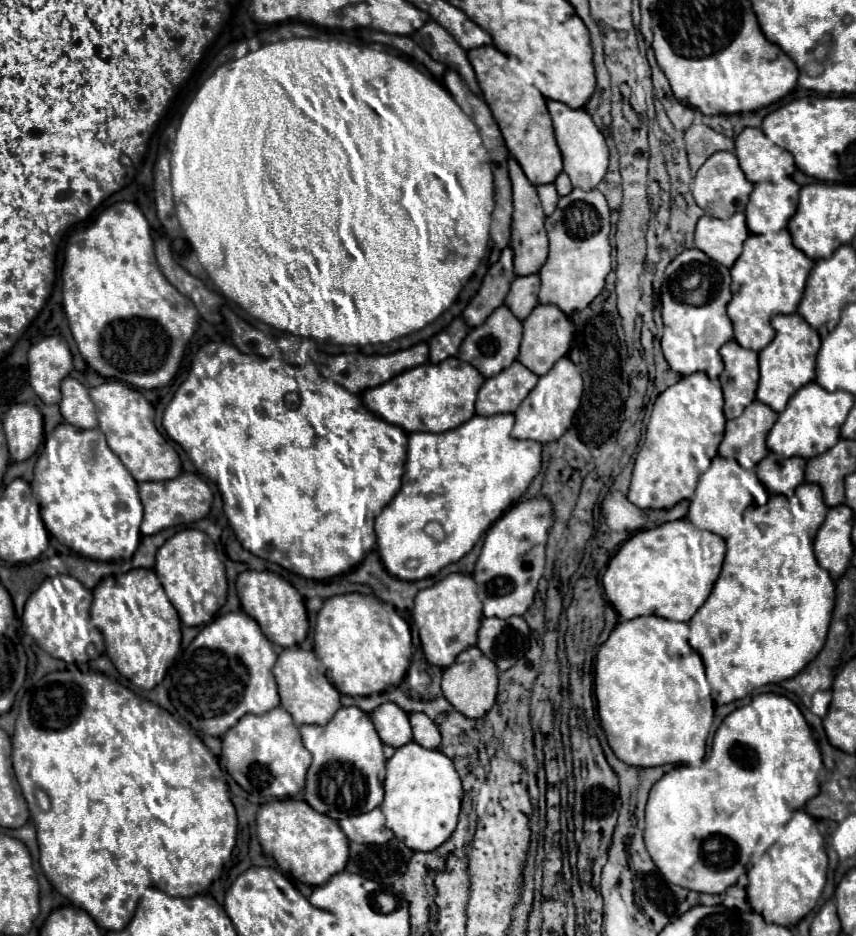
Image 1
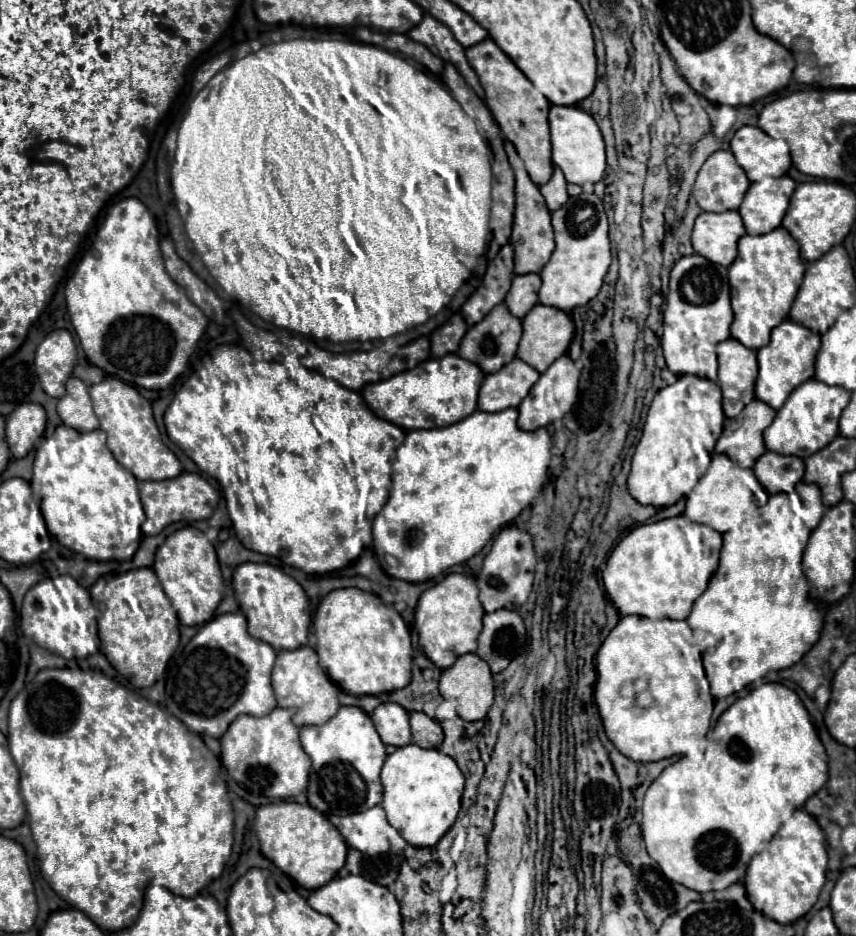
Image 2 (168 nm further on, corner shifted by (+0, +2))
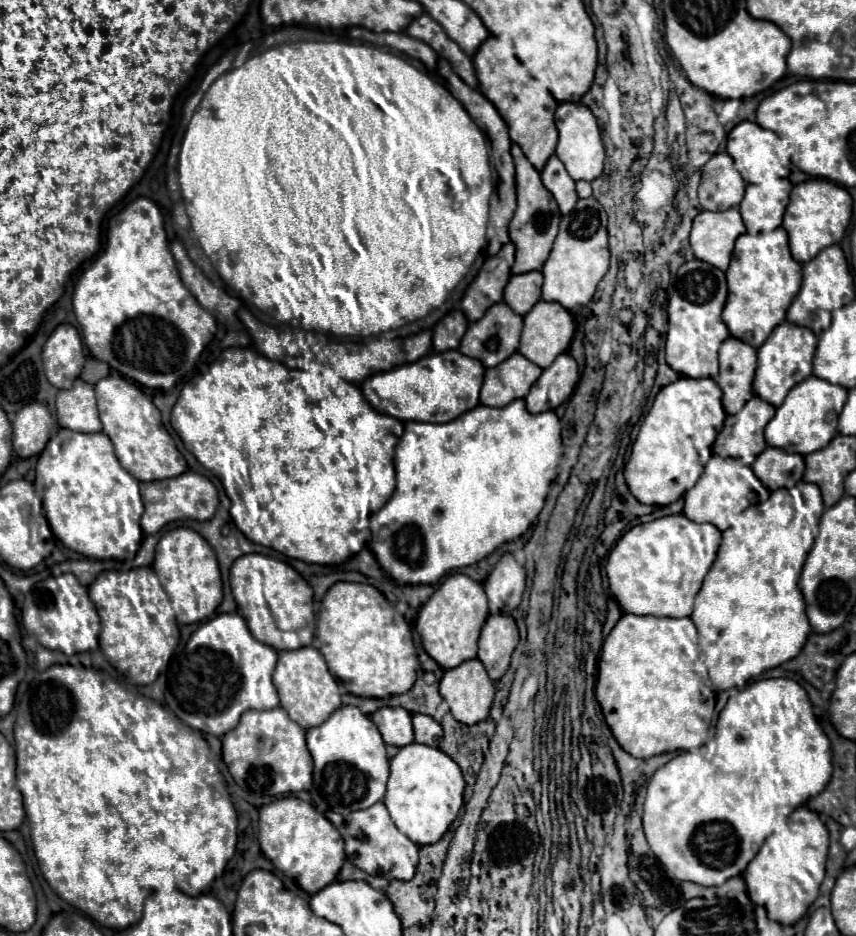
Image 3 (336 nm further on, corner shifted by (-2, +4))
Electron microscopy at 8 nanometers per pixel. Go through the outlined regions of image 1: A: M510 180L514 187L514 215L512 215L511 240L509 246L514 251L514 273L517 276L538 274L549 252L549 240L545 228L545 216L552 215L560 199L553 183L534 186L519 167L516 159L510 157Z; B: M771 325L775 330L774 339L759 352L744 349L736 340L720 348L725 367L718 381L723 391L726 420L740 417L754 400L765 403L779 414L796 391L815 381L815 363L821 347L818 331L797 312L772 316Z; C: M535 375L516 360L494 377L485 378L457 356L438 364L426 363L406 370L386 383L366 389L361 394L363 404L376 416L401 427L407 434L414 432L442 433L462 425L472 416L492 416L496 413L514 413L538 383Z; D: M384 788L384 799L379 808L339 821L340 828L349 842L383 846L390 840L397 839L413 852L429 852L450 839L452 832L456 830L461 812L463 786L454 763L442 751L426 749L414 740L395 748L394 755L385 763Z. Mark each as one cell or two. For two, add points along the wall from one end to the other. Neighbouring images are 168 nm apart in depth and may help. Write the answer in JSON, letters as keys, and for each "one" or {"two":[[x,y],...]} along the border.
{"A":{"two":[[537,186],[536,194],[545,215]]},"B":{"two":[[758,352],[758,383],[755,399]]},"C":{"two":[[485,378],[476,393],[474,402],[475,413]]},"D":{"two":[[379,808],[384,817],[384,823],[393,832],[395,838]]}}

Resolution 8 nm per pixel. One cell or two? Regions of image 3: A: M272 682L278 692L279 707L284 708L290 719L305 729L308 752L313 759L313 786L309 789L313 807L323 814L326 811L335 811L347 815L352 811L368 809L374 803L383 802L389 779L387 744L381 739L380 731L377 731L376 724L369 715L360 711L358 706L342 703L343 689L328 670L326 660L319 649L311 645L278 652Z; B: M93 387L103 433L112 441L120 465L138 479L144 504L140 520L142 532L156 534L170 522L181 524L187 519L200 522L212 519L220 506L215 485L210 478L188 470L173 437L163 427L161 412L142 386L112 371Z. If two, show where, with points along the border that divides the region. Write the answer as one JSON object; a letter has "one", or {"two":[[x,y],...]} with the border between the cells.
{"A":{"two":[[343,704],[322,722],[305,730]]},"B":{"two":[[187,469],[169,478],[139,482]]}}

